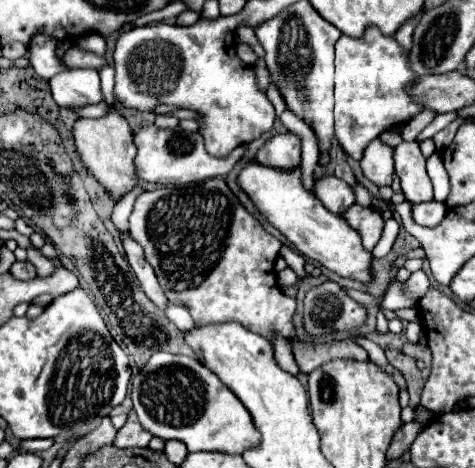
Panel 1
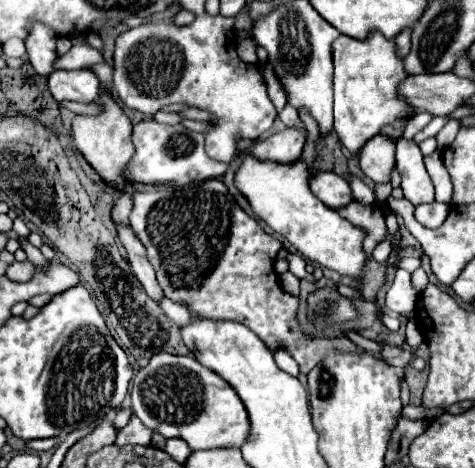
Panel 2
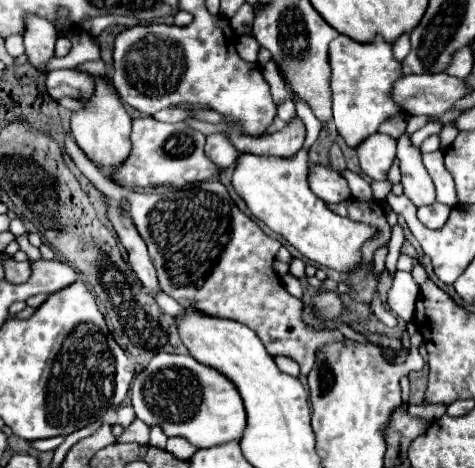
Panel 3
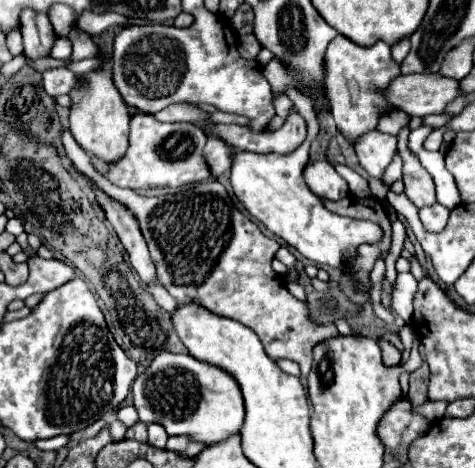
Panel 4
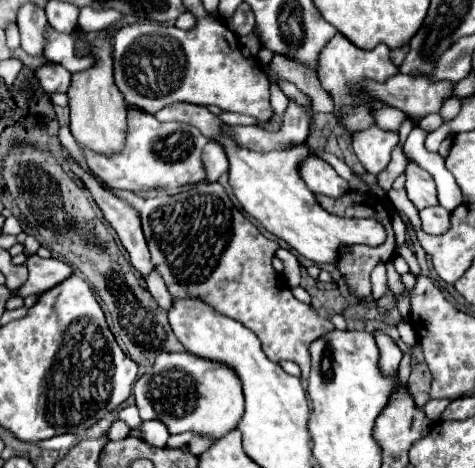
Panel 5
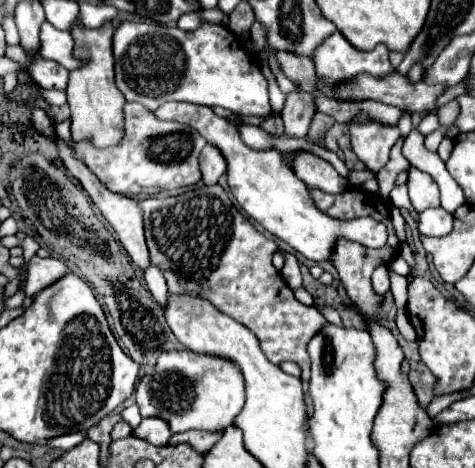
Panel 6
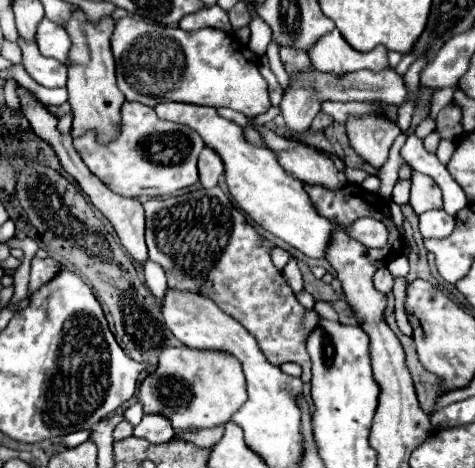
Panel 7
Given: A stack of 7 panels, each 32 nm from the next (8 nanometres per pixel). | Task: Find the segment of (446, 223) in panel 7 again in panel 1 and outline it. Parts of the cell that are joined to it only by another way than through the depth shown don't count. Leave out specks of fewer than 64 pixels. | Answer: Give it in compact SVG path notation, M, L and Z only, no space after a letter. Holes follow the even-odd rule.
M424 202L412 206L412 216L422 226L438 226L448 212L448 206L442 202Z

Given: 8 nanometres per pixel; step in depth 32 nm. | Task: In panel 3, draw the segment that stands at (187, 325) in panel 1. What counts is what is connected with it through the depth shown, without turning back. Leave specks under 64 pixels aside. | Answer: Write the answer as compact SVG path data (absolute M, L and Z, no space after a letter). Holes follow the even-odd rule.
M162 290L154 296L156 298L156 302L158 302L158 306L166 312L166 314L170 314L172 318L180 318L182 316L182 312L184 312L184 308L174 300L174 298L168 298Z

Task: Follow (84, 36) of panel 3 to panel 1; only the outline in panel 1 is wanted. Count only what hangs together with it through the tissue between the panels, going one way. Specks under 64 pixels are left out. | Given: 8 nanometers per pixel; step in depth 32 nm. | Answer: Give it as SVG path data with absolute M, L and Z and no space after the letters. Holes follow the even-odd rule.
M76 44L66 51L62 60L70 69L94 67L99 70L107 65L105 59L78 48Z

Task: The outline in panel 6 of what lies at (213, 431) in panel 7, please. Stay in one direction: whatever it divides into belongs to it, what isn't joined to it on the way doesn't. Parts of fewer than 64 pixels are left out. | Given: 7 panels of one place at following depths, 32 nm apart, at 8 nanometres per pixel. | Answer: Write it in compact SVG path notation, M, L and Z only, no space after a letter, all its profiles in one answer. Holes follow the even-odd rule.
M189 430L184 433L173 434L169 444L188 443L194 450L210 450L211 447L220 440L223 432L208 432L199 430Z

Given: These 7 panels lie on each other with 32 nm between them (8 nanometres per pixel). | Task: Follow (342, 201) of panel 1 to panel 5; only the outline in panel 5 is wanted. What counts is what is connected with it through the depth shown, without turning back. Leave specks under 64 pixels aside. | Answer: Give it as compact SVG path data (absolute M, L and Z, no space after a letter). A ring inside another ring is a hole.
M308 154L298 164L298 172L300 172L300 178L306 182L306 186L312 192L320 192L320 194L336 198L350 190L348 182L344 178L340 178L328 162L324 162L322 158L318 158L314 154Z

